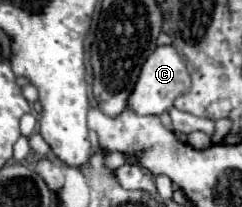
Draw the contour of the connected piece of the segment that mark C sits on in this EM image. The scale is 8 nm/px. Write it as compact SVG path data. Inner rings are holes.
M173 45L157 47L151 57L143 63L139 81L129 97L129 107L139 115L161 115L173 107L173 101L191 89L191 77L185 67L185 61L179 57Z

